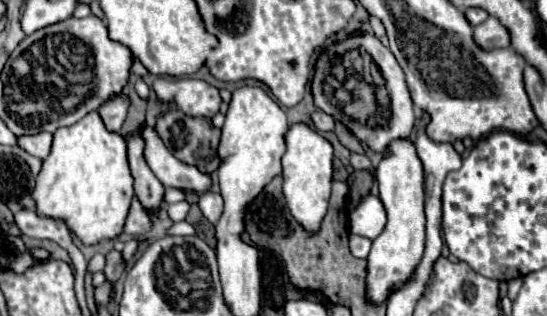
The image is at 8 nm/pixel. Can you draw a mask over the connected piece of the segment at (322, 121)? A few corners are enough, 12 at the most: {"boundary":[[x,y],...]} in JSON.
{"boundary":[[321,109],[311,111],[319,131],[333,131],[333,117]]}

